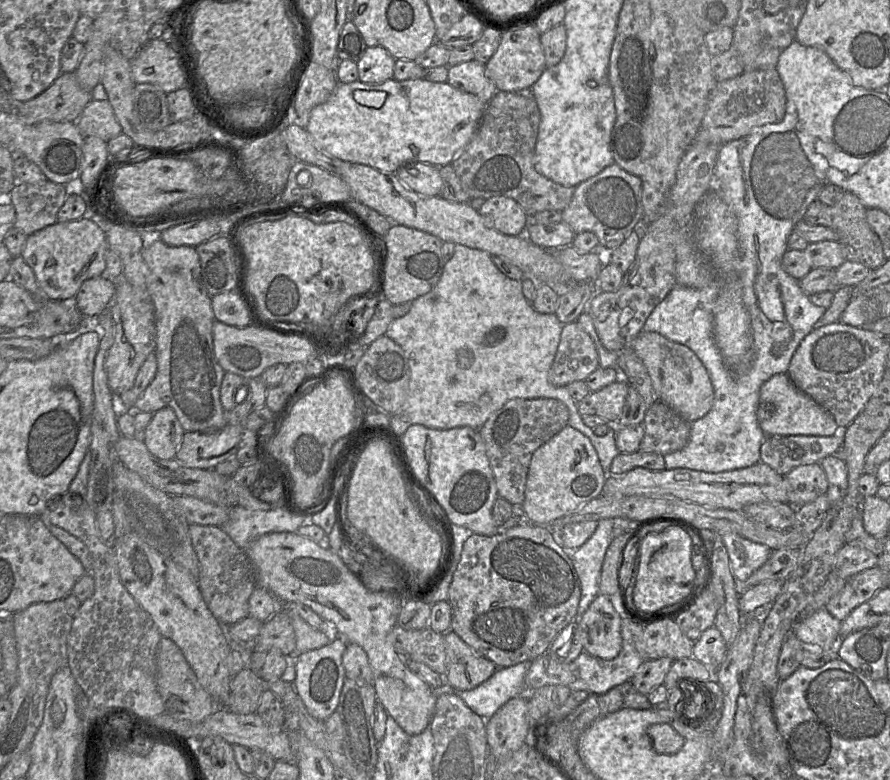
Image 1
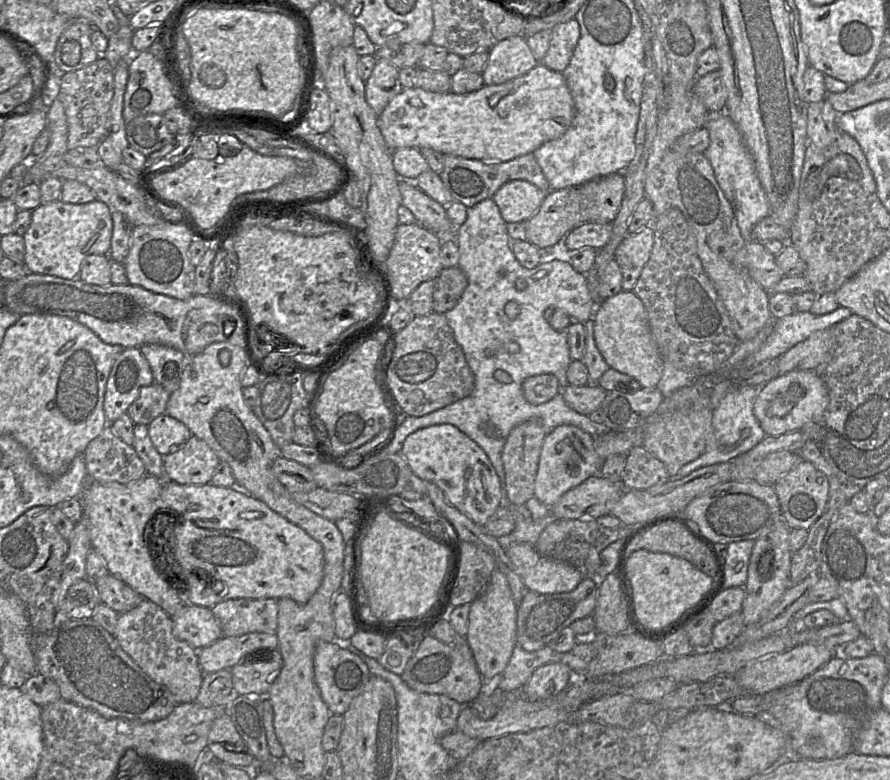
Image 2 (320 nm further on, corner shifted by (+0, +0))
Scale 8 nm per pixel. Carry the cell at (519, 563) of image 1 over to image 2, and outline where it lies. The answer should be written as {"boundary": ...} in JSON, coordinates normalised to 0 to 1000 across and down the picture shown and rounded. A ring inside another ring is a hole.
{"boundary":[[[660,740],[639,759],[607,762],[592,758],[581,777],[581,826],[594,836],[616,827],[635,804],[649,794],[666,788],[671,762],[671,749]]]}

